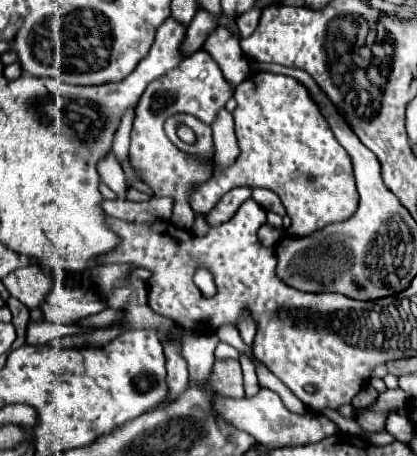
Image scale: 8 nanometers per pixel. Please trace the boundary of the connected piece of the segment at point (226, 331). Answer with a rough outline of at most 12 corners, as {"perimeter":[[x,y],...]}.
{"perimeter":[[222,325],[216,329],[220,341],[246,351],[252,357],[252,349],[244,345],[236,325]]}

